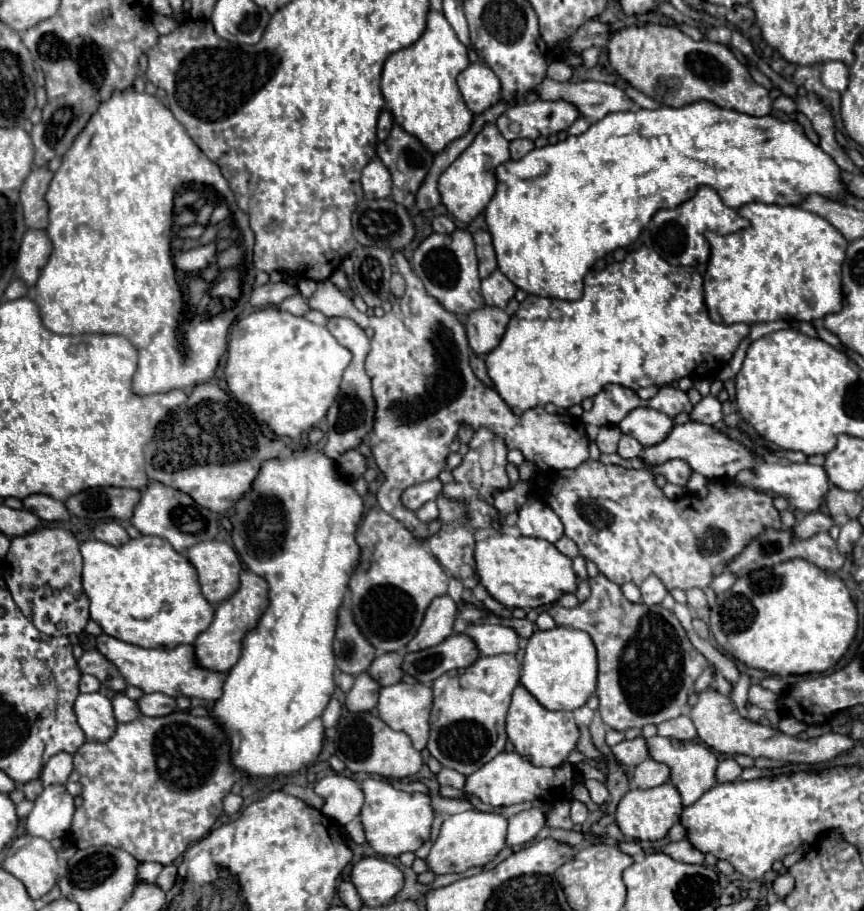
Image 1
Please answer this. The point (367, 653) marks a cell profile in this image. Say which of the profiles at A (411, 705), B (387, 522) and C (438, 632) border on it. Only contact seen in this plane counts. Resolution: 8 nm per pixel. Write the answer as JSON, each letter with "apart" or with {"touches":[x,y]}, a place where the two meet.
{"A":"apart","B":{"touches":[360,631]},"C":"apart"}

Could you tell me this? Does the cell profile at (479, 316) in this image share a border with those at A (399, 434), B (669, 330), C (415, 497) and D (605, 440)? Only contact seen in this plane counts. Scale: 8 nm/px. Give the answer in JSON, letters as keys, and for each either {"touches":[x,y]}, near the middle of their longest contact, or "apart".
{"A":{"touches":[467,338]},"B":{"touches":[500,339]},"C":"apart","D":"apart"}

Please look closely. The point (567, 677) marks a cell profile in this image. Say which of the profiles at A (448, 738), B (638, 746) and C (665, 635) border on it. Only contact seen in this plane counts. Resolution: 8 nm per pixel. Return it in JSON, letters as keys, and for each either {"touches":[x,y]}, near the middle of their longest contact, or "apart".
{"A":{"touches":[520,668]},"B":"apart","C":{"touches":[593,646]}}

